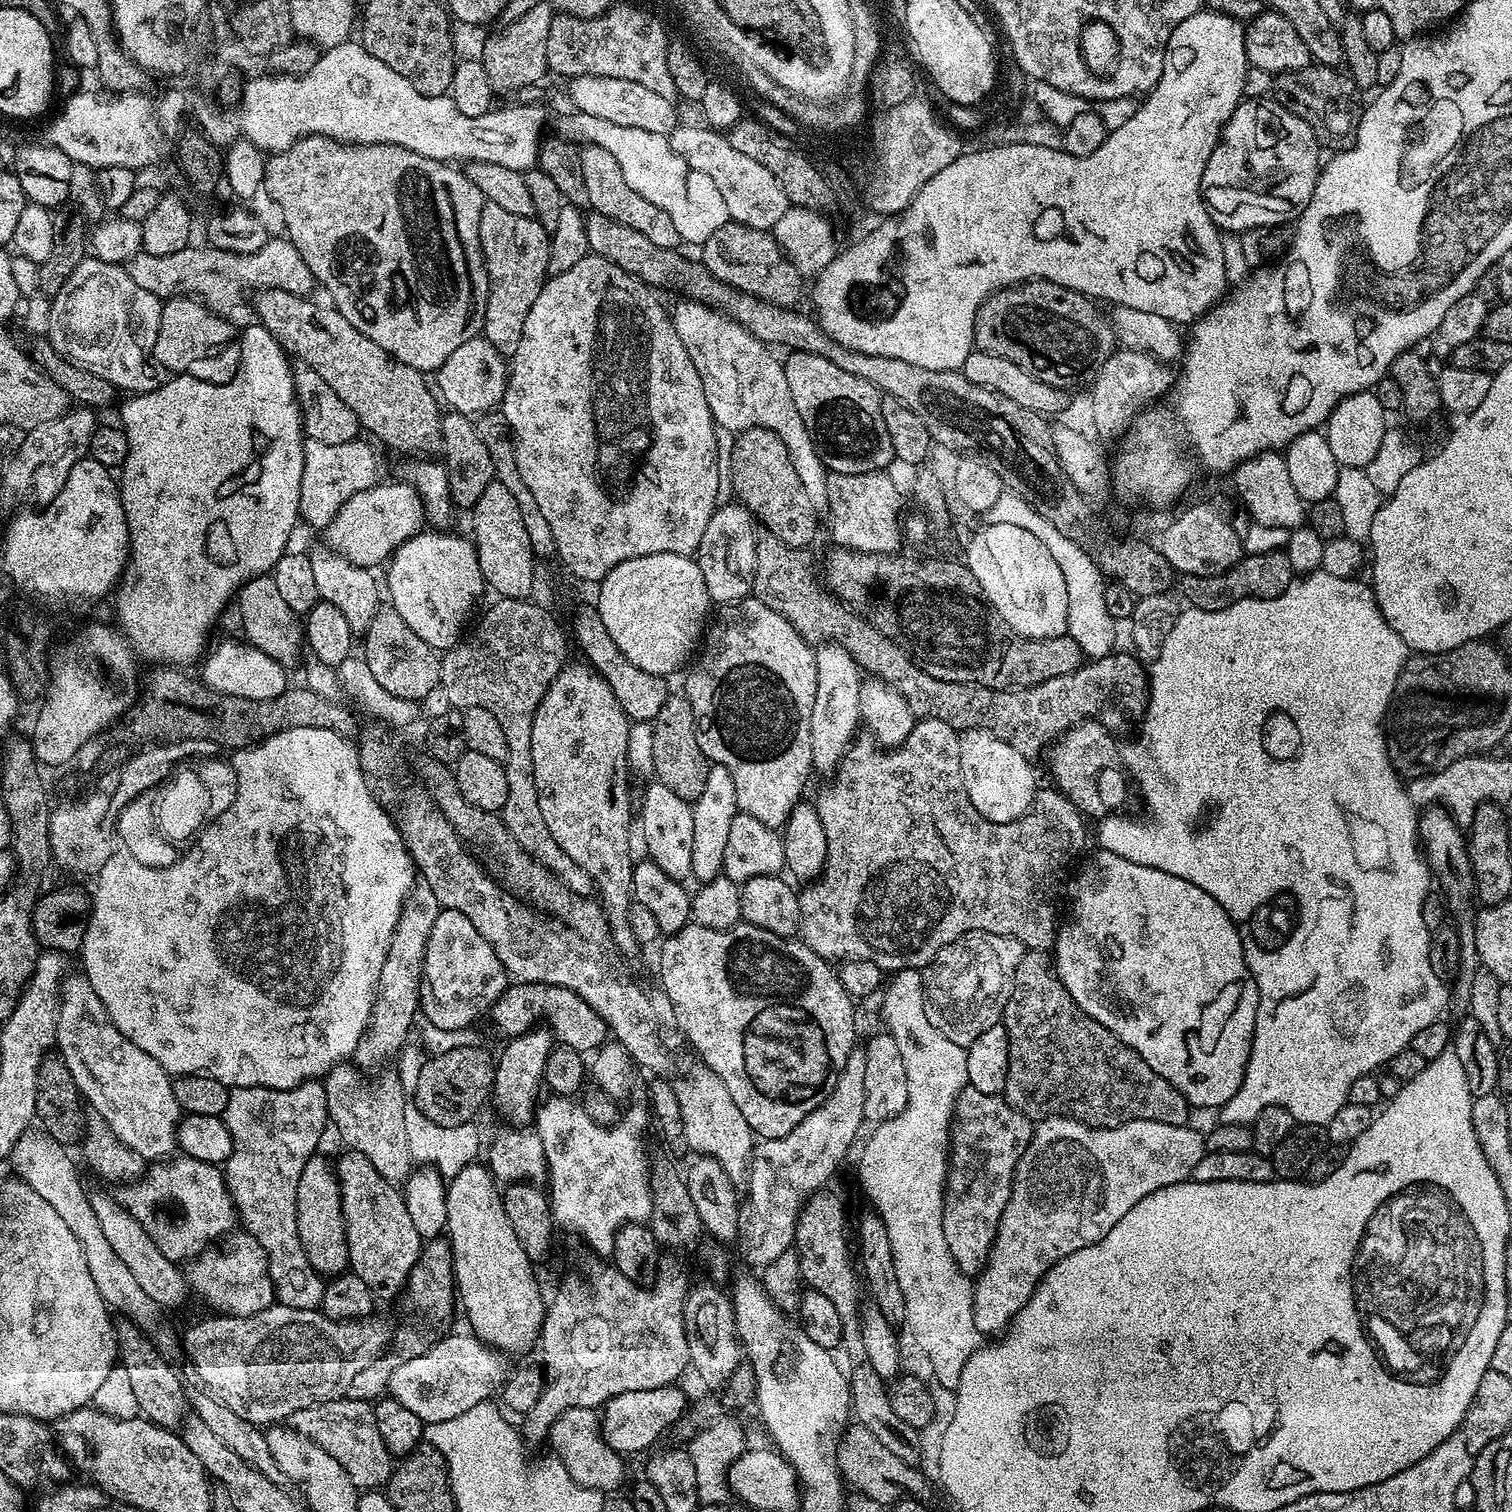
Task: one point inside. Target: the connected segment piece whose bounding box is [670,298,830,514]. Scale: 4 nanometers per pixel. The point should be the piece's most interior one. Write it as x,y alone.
745,387

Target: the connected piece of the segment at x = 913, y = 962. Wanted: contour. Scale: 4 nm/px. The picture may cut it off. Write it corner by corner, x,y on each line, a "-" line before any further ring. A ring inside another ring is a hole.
931,718
917,719
914,730
906,738
904,744
891,750
885,750
864,734
853,740
852,747
845,754
840,767
836,769
832,780
825,790
824,796
815,797
818,818
822,818
822,830
826,830
826,862
824,870
807,885
805,892
799,893
800,926
799,939
814,954
829,962
845,960
865,960
874,962
885,970
914,968
923,970
928,967
938,954
950,942
968,932
989,932
999,936
1013,936
1024,943
1028,950
1048,950
1056,943
1056,907
1060,904
1060,891
1064,888
1064,880
1072,862
1079,856
1086,844
1086,826
1083,813
1065,798
1055,787
1041,787
1033,798
1031,806
1024,815
1009,824
995,824
974,810
974,802
970,802
970,794
966,794
966,786
962,778
962,762
960,761
960,736
957,729
946,722

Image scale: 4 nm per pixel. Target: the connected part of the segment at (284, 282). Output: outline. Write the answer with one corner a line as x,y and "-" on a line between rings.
271,237
261,250
253,254
234,254
211,246
203,247
189,244
175,254
161,256
141,250
127,261
126,267
130,278
134,278
142,290
150,290
150,294
161,298
187,296
199,299
212,313
230,322
236,330
242,330
253,323
254,308
251,301
245,298
249,291
250,294
278,288
295,296
308,296
312,294
312,288
315,289
316,283
310,268
298,254
297,248
285,237

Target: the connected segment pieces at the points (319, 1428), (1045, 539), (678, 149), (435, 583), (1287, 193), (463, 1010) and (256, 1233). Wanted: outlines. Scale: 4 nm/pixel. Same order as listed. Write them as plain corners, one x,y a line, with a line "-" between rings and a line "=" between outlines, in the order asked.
347,1398
331,1400
330,1402
315,1404
306,1410
298,1410
290,1417
290,1426
298,1434
302,1434
313,1440
318,1446
322,1446
322,1450
326,1450
326,1454
330,1454
330,1458
338,1458
338,1462
342,1462
345,1470
352,1475
357,1489
380,1490
387,1485
389,1478
392,1477
394,1457
389,1452
386,1442
382,1442
382,1434
378,1434
378,1422
374,1422
372,1410
373,1405
367,1400
349,1400
=
1007,490
1001,492
998,500
990,506
990,510
983,513
983,521
993,525
995,523
1007,523
1010,526
1021,527
1022,530
1029,531
1034,538
1041,542
1049,551
1054,562
1058,564
1062,571
1062,576
1066,581
1067,592
1067,635
1074,638
1079,644
1081,653
1089,659
1108,656
1116,644
1115,618
1110,616
1110,611
1106,606
1105,590
1107,581
1104,573
1092,560
1086,548
1077,544
1073,539
1059,533
1050,522
1038,514
1036,510
1020,495
1015,495
=
684,123
677,126
667,137
674,154
683,158
694,170
706,174
706,178
718,186
722,202
726,202
729,221
771,230
790,207
778,178
774,178
774,174
770,174
762,162
754,162
754,158
734,150
723,131
712,126
703,127
695,128
692,124
=
423,530
406,541
387,561
388,568
388,588
386,584
386,596
390,599
390,606
402,614
402,619
406,621
406,626
422,638
432,648
437,650
447,650
456,647
462,639
464,623
468,620
468,615
476,608
476,599
483,592
486,592
484,575
478,566
478,554
475,543
471,539
463,540
460,536
447,536
444,530
=
1245,98
1224,123
1220,141
1214,146
1214,154
1210,154
1210,162
1206,162
1200,183
1204,202
1216,214
1232,212
1239,204
1294,204
1294,212
1299,214
1310,202
1320,177
1320,151
1321,145
1310,126
1278,101
1271,98
=
446,908
440,911
438,918
434,918
434,926
430,926
430,938
426,938
419,1007
422,1016
425,1016
423,1019
429,1024
438,1026
438,1030
462,1032
471,1029
471,1024
479,1016
487,1017
491,1013
498,998
508,987
510,987
510,977
504,971
494,946
490,946
490,942
486,942
486,938
482,938
478,930
474,930
474,922
470,922
466,914
458,914
458,910
=
304,1080
286,1090
233,1088
223,1114
230,1130
232,1153
222,1165
224,1181
243,1231
260,1243
268,1259
275,1303
294,1310
317,1311
325,1277
316,1272
302,1250
296,1222
296,1191
302,1166
317,1155
320,1135
329,1127
326,1092
320,1080

